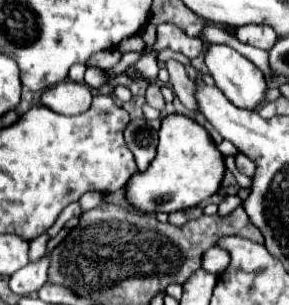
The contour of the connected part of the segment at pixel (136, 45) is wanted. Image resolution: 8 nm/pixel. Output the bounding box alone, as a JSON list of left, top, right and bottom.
[116,35,144,53]

